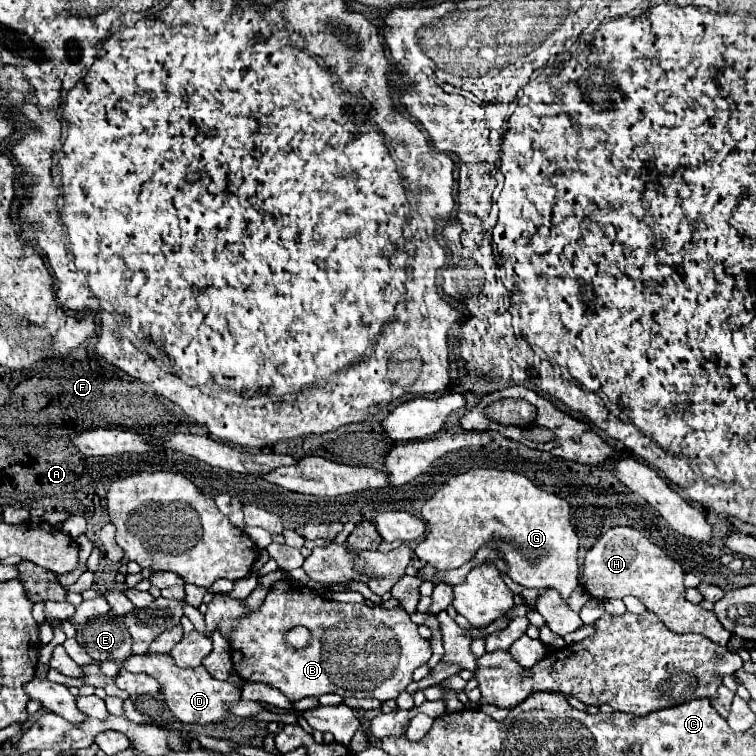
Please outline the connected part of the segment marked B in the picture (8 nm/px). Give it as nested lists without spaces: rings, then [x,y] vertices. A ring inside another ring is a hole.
[[[288,579],[278,581],[270,587],[264,603],[256,611],[246,611],[238,599],[230,599],[226,595],[214,595],[208,603],[206,611],[206,637],[212,635],[214,629],[220,629],[224,637],[228,635],[232,645],[232,661],[236,673],[246,681],[260,681],[280,689],[290,701],[298,701],[304,697],[320,697],[322,693],[338,693],[340,697],[372,697],[378,701],[396,699],[400,691],[412,681],[412,673],[416,667],[424,665],[430,655],[430,641],[420,637],[418,625],[412,623],[410,615],[402,607],[384,609],[356,603],[338,603],[330,599],[322,599],[306,585]],[[294,625],[304,625],[312,631],[312,639],[308,647],[294,651],[290,649],[282,633]]]

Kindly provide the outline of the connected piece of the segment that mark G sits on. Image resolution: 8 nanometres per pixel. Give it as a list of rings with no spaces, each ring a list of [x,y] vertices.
[[[470,469],[450,476],[444,483],[441,483],[440,477],[436,485],[438,487],[432,489],[436,495],[422,507],[422,519],[428,525],[428,535],[424,535],[424,539],[414,547],[418,559],[434,565],[436,569],[454,569],[464,565],[478,551],[478,547],[492,545],[504,553],[508,575],[522,587],[552,587],[562,595],[562,599],[572,595],[578,587],[578,535],[570,525],[570,505],[564,499],[536,487],[530,479],[509,470]]]

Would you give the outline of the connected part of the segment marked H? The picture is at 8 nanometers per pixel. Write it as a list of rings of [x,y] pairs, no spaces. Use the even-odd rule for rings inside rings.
[[[616,526],[604,531],[596,545],[584,557],[582,587],[596,599],[622,599],[626,595],[638,597],[648,611],[656,613],[662,623],[674,633],[700,633],[718,645],[726,645],[730,633],[720,625],[714,611],[704,611],[684,597],[684,571],[658,545],[650,543],[640,531],[628,526]]]

